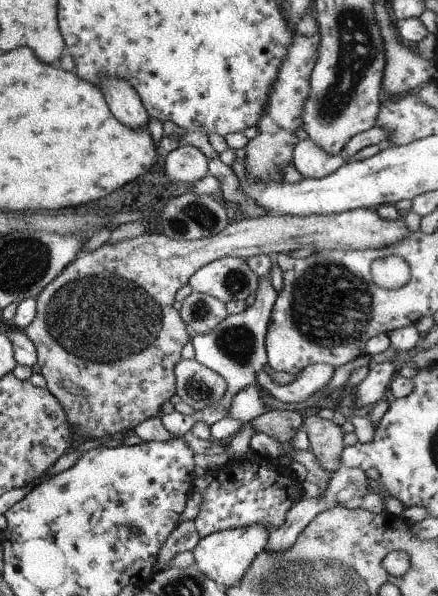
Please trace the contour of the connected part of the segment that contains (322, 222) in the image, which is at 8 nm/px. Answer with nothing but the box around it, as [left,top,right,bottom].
[24,208,411,439]

